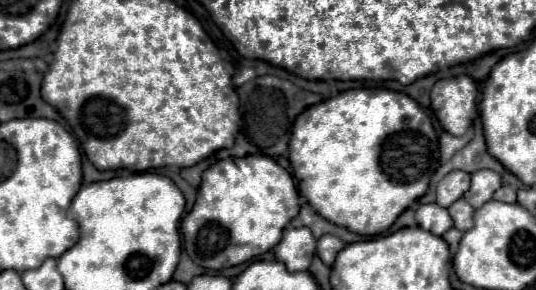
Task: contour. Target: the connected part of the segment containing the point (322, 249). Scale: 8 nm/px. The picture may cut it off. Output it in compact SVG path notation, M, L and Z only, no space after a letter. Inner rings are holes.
M323 235L319 241L317 241L317 255L321 257L321 261L325 263L325 265L333 265L333 261L335 261L335 257L337 257L337 253L341 251L345 247L345 243L339 239L339 237L335 237L335 235Z

